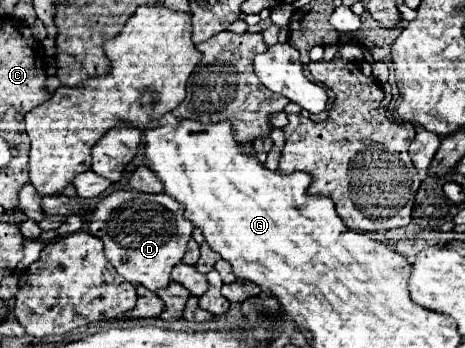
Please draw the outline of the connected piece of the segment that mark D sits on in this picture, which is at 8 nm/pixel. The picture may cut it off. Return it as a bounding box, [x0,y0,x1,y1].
[89,190,193,292]

